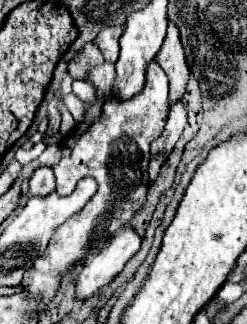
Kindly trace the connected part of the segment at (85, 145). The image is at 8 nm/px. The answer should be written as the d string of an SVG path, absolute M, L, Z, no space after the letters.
M155 59L147 65L143 91L125 101L117 99L113 91L113 63L105 61L101 65L93 65L89 69L87 81L95 87L95 101L85 105L83 121L75 127L71 135L63 139L63 157L53 167L55 191L60 196L69 195L83 177L93 177L99 189L85 205L85 209L71 215L61 227L57 227L43 257L37 259L29 271L25 271L25 289L31 293L41 293L45 303L55 297L61 273L77 259L87 261L97 255L97 251L101 251L101 247L111 239L111 235L119 231L143 205L149 185L149 145L161 135L165 119L169 115L169 81Z

